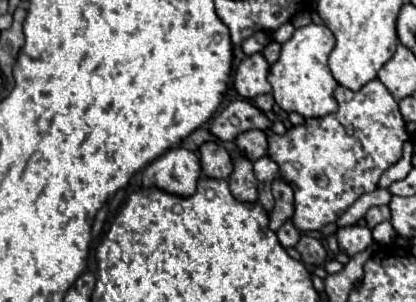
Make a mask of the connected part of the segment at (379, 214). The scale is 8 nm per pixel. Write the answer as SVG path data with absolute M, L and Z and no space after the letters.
M388 205L370 207L368 213L364 215L364 219L366 219L366 227L368 227L368 229L374 229L378 223L390 221L390 209L388 209Z

